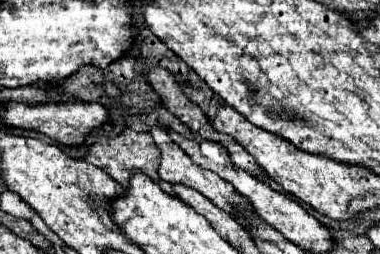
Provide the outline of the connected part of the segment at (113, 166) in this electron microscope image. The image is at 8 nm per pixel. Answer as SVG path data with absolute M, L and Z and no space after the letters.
M125 129L121 131L119 135L115 137L103 137L103 141L95 141L87 153L85 153L85 159L89 163L93 163L95 167L103 169L105 173L109 173L119 185L127 185L129 181L129 171L131 169L141 169L143 173L147 173L151 179L155 179L163 191L167 191L169 195L175 195L171 185L167 185L165 181L159 181L157 177L157 167L159 167L159 149L155 147L155 143L151 141L151 135L149 133L137 133L137 131L131 131L131 129Z

